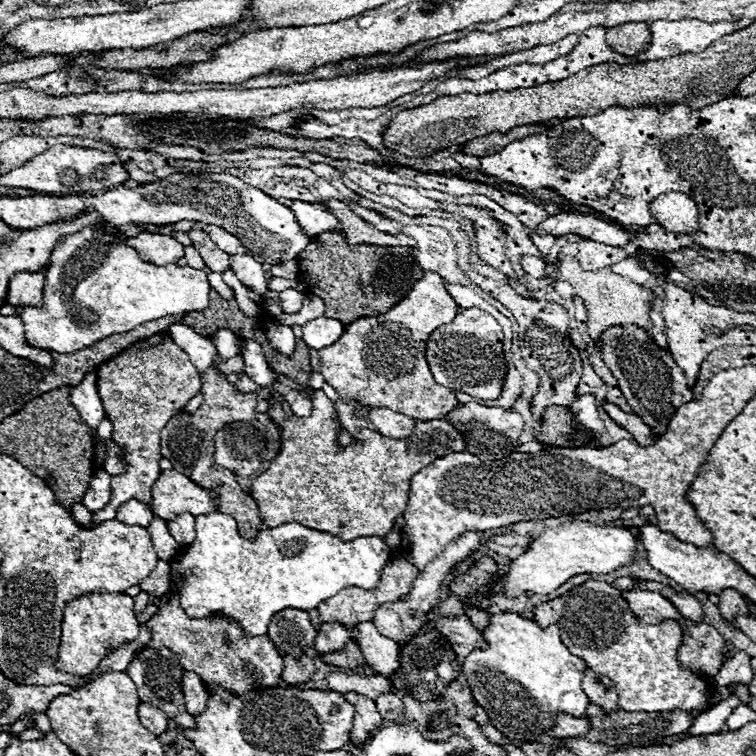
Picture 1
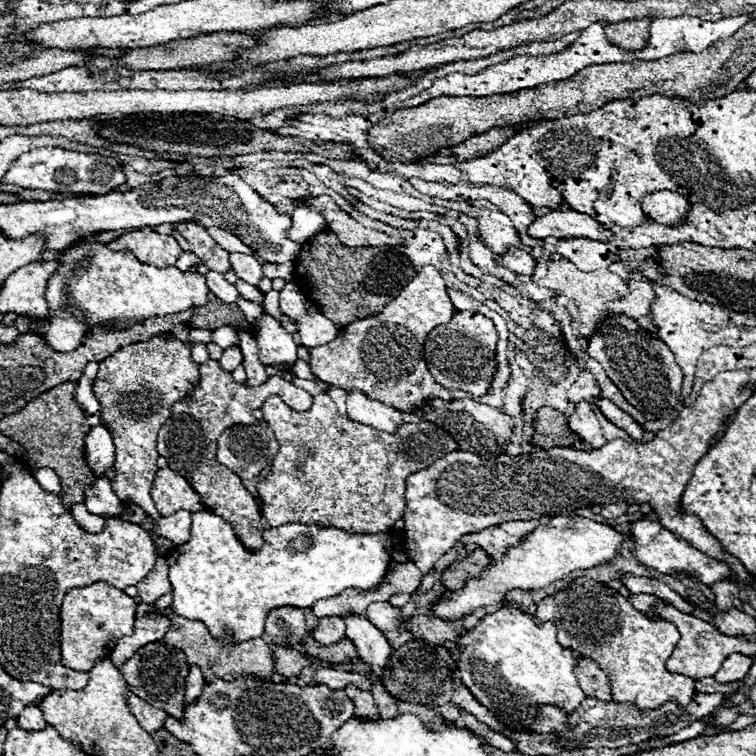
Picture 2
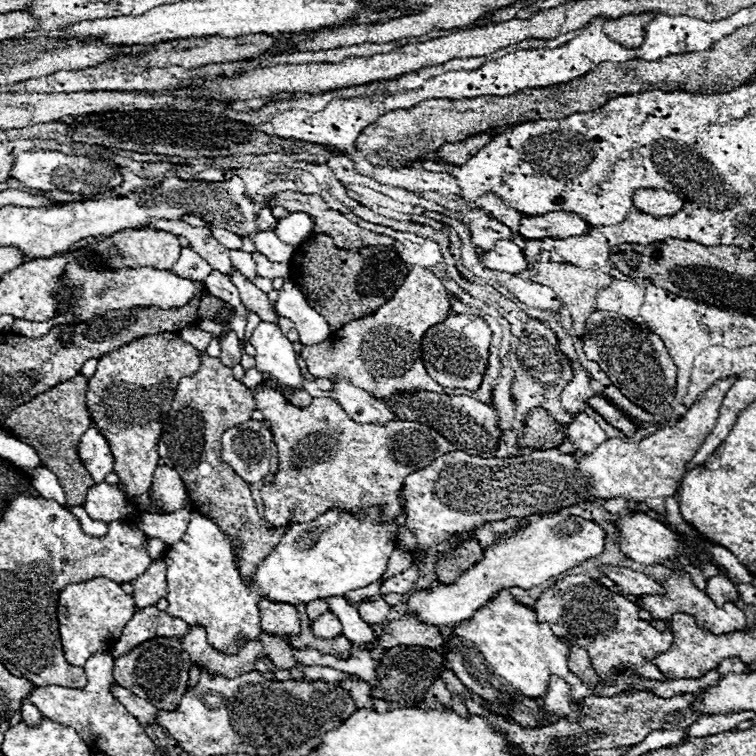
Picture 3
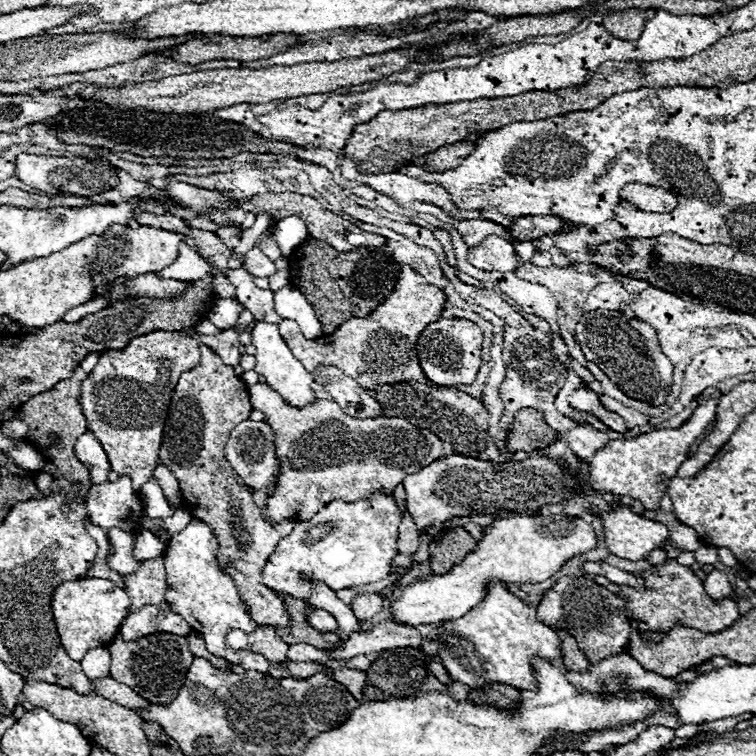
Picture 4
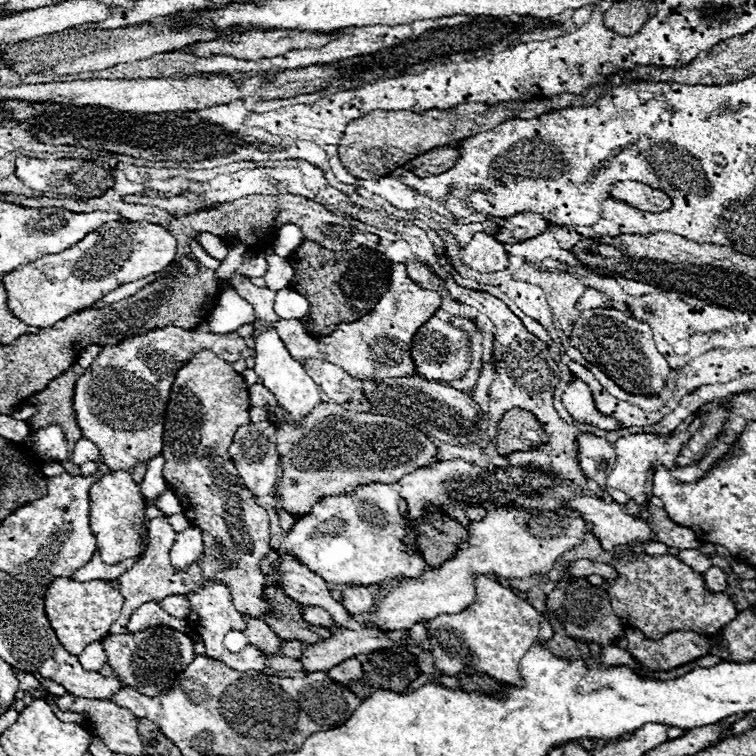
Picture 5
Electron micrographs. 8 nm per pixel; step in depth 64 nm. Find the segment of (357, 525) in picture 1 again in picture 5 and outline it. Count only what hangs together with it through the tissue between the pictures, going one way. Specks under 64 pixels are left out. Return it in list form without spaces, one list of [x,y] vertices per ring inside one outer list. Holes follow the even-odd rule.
[[[252,384],[248,392],[250,404],[264,408],[268,412],[268,420],[276,428],[276,448],[282,464],[282,480],[276,486],[276,508],[284,508],[290,514],[308,514],[320,496],[348,494],[358,484],[392,484],[404,474],[430,466],[434,460],[434,444],[424,432],[402,420],[374,412],[350,412],[340,404],[322,402],[298,428],[290,428],[282,422],[282,410],[274,396],[262,384]]]

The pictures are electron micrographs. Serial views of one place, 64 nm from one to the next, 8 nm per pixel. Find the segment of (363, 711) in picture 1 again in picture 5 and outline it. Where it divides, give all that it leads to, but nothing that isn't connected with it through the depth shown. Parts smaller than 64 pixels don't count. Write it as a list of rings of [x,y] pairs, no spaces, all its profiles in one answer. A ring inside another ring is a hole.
[[[350,658],[350,660],[346,660],[346,662],[342,662],[342,664],[334,666],[334,668],[330,668],[326,674],[332,676],[336,682],[348,684],[350,680],[358,680],[362,676],[362,668],[360,668],[358,658]]]

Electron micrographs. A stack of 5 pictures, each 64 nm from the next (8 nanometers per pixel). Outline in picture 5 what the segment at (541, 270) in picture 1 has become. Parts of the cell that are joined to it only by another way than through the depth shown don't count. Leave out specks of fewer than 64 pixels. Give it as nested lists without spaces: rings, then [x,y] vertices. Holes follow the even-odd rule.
[[[484,232],[472,236],[472,240],[460,248],[460,260],[476,272],[498,272],[508,266],[504,244]]]

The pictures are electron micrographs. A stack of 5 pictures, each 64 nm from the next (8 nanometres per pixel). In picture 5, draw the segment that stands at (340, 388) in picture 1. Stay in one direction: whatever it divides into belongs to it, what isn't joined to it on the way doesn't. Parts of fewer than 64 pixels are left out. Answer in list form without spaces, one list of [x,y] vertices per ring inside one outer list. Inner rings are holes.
[[[392,264],[392,278],[388,290],[380,296],[378,304],[368,316],[362,316],[354,322],[342,322],[338,328],[328,336],[308,336],[298,320],[278,320],[278,322],[256,322],[252,338],[260,332],[274,328],[278,336],[284,340],[288,352],[300,358],[322,358],[332,364],[338,364],[354,378],[388,378],[388,376],[412,376],[416,374],[412,358],[410,358],[410,340],[428,318],[440,306],[440,294],[432,290],[424,290],[416,286],[408,274],[404,264]]]

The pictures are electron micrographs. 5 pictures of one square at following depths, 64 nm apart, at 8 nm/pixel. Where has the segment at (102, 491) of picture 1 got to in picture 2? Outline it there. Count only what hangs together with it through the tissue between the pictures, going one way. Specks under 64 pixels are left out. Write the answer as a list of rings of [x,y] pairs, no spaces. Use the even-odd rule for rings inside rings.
[[[103,476],[96,478],[96,482],[88,488],[84,506],[88,508],[90,514],[114,518],[122,510],[122,500],[116,498],[116,494],[112,492],[111,481]]]

